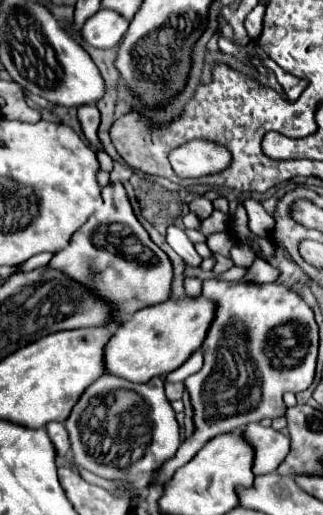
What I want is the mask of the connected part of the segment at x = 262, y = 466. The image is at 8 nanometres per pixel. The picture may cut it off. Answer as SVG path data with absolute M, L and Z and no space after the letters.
M249 423L243 429L243 433L255 449L255 463L253 463L255 475L273 473L279 467L279 463L285 459L285 455L289 453L289 437L285 437L283 433L271 427Z

